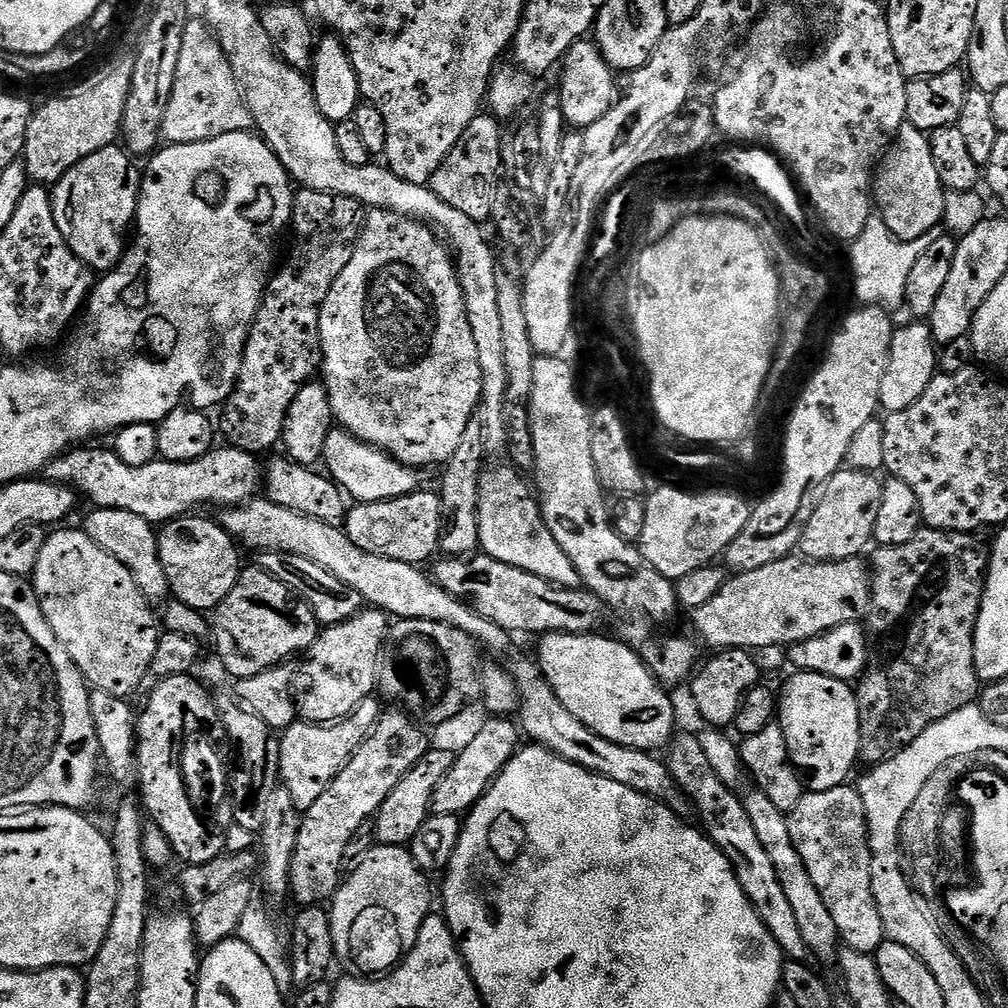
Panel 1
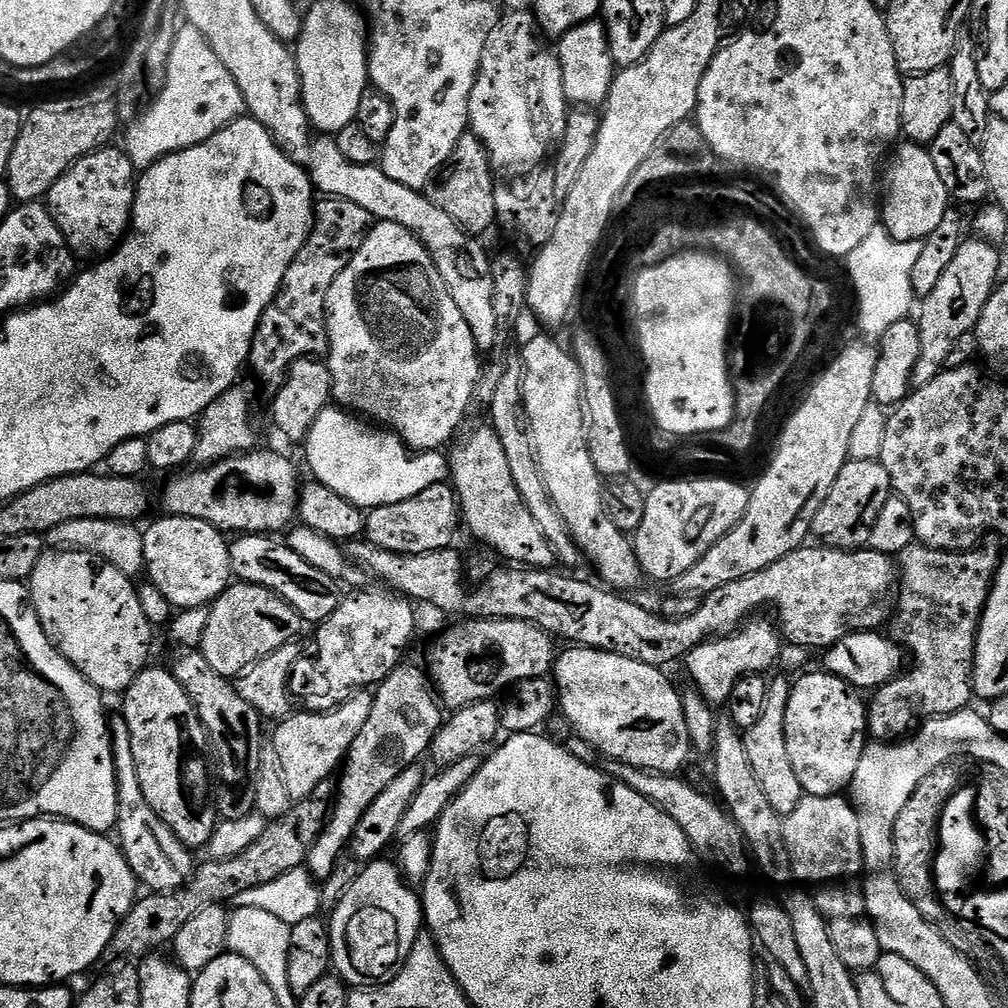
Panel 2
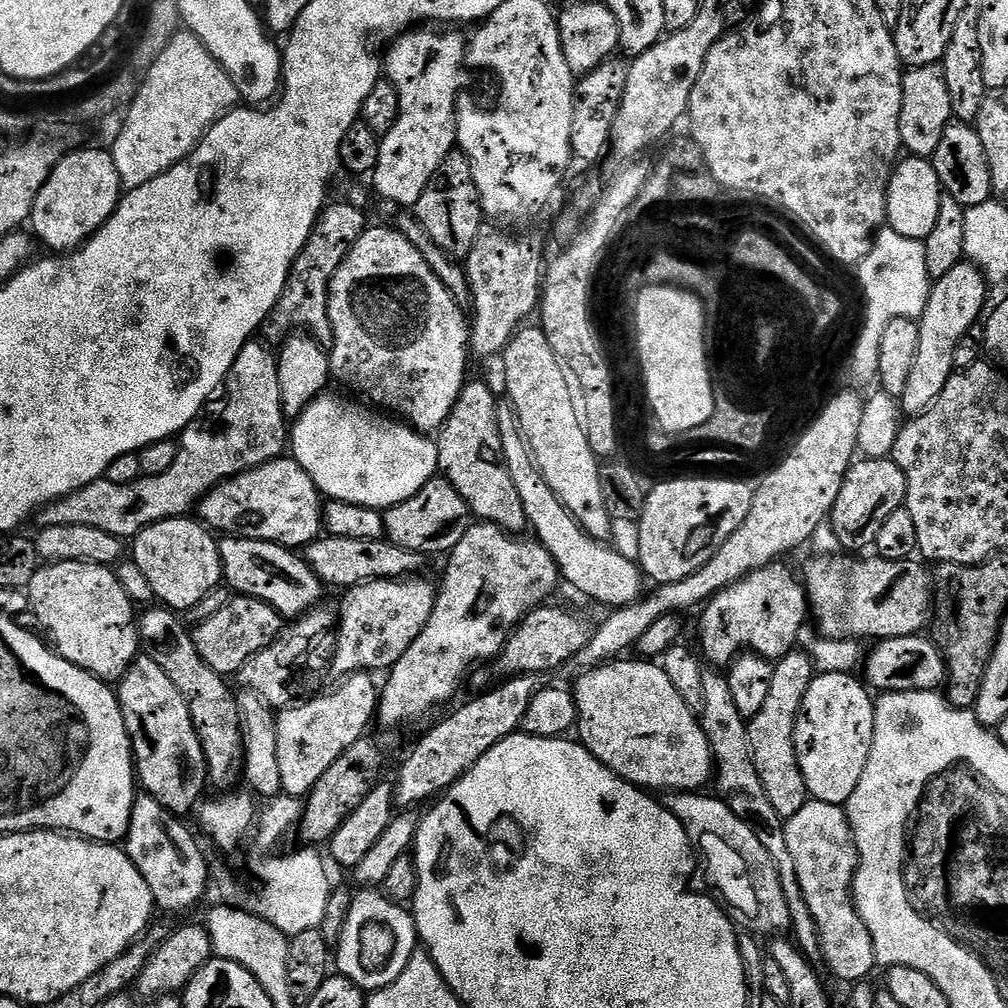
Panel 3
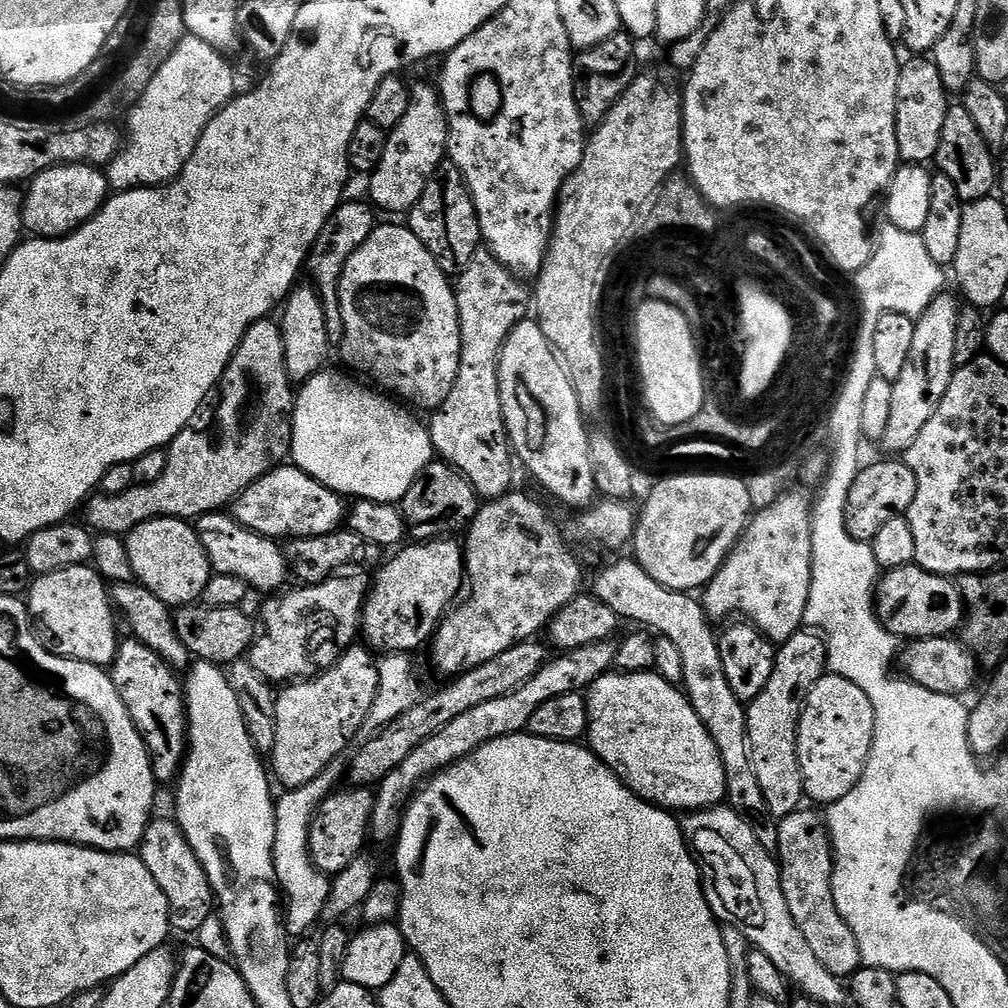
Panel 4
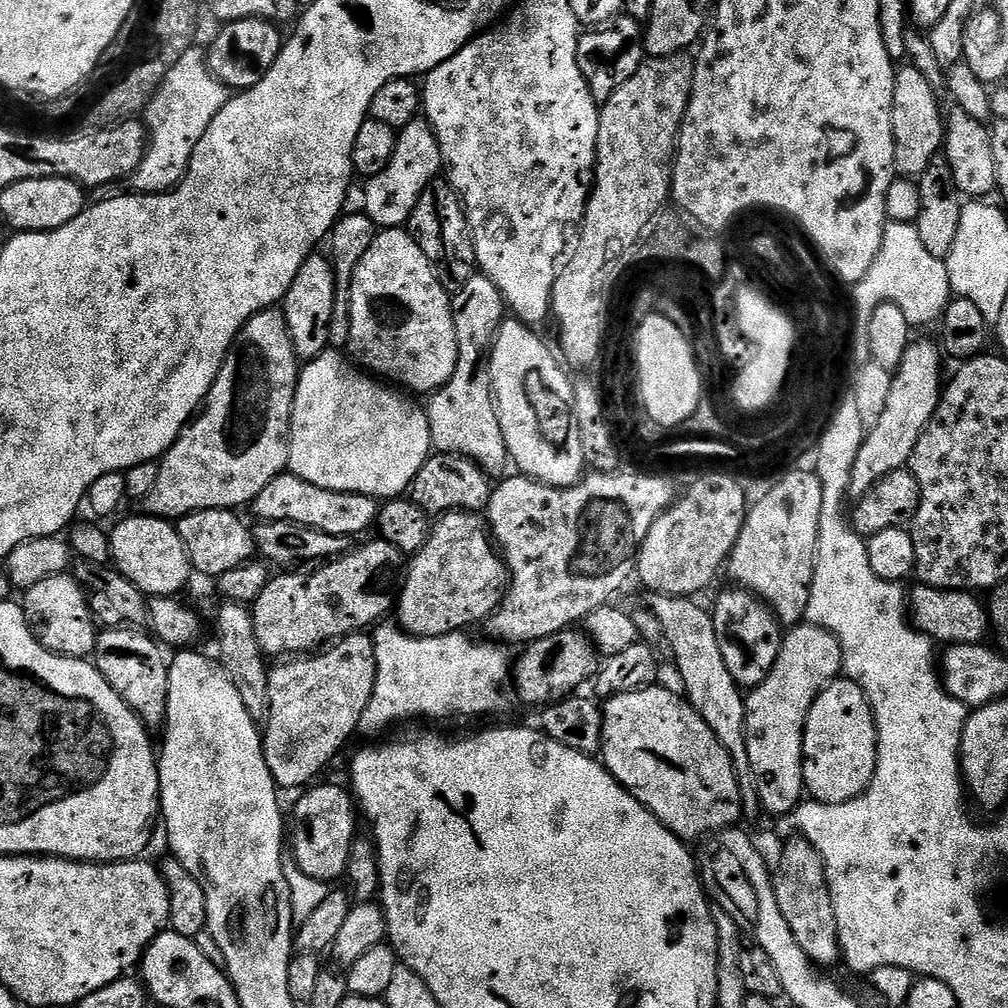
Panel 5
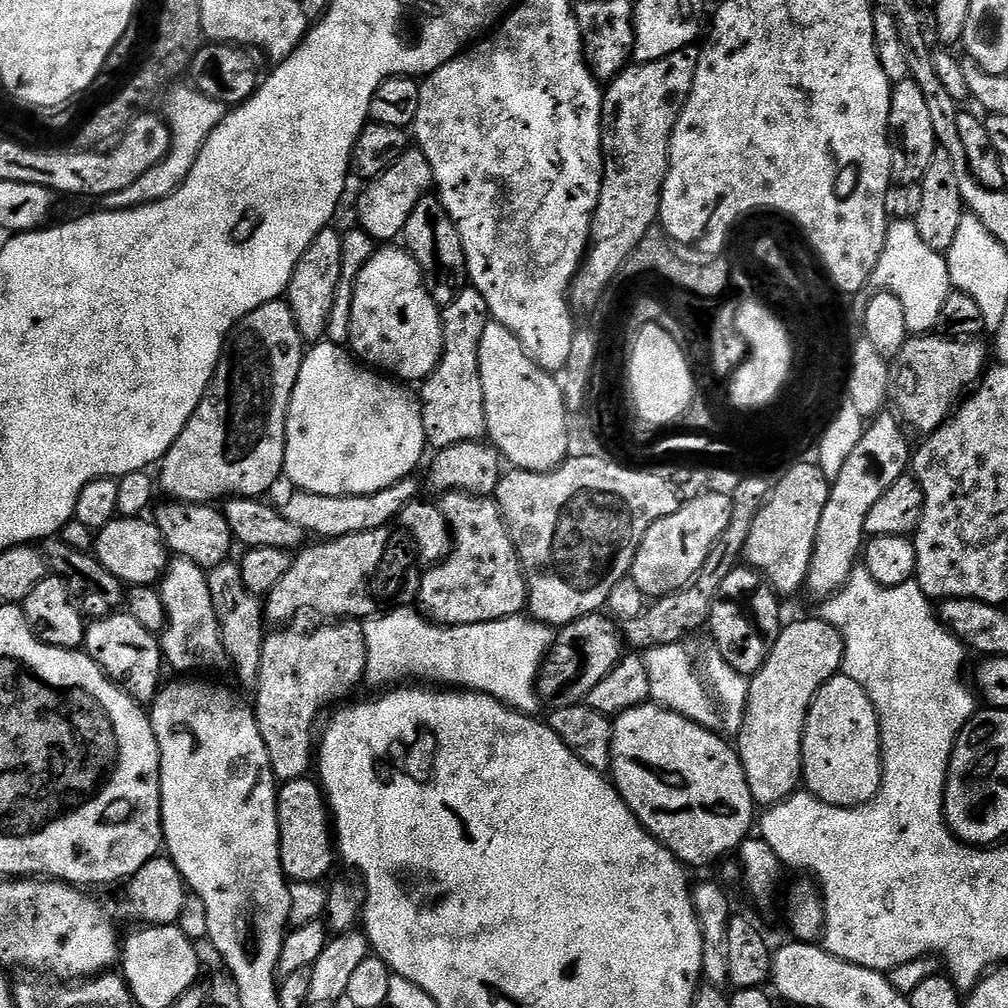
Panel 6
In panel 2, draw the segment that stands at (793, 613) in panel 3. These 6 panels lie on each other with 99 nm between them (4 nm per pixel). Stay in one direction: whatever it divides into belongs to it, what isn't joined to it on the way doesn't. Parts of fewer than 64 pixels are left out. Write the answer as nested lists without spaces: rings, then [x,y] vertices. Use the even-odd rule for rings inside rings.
[[[760,619],[745,623],[731,636],[717,636],[702,646],[694,646],[694,650],[688,652],[686,665],[688,664],[688,676],[692,679],[689,680],[691,687],[702,694],[707,704],[727,705],[734,686],[738,686],[742,678],[759,676],[767,673],[767,668],[775,669],[779,665],[782,637],[771,619]]]

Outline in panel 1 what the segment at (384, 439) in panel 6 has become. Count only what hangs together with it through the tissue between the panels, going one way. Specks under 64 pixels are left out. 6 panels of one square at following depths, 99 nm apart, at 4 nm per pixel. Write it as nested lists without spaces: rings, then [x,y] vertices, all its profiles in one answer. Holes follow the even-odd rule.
[[[334,430],[326,438],[322,464],[323,467],[328,467],[327,475],[339,484],[353,501],[362,504],[393,500],[415,492],[421,487],[420,480],[416,477],[419,476],[417,469],[398,463],[393,456],[389,456],[381,448],[362,442],[343,430]]]

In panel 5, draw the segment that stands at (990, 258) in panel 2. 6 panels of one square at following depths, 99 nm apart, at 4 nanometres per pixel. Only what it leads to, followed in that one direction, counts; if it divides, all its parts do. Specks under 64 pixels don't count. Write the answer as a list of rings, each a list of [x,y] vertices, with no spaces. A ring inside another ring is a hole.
[[[916,338],[909,344],[898,371],[892,377],[890,394],[886,398],[886,410],[882,410],[882,418],[878,418],[874,427],[867,429],[862,446],[858,450],[858,458],[854,458],[854,468],[850,470],[849,497],[862,497],[866,494],[866,490],[873,488],[882,478],[886,478],[886,474],[899,468],[908,468],[908,459],[914,454],[914,446],[918,446],[918,438],[930,422],[940,401],[942,391],[940,375],[944,372],[944,362],[946,363],[946,360],[942,355],[941,345],[936,340],[934,342]]]

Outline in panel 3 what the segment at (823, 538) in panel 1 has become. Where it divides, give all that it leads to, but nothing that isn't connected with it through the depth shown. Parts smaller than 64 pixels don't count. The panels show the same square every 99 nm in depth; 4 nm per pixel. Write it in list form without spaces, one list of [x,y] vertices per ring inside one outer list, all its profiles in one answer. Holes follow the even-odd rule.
[[[891,458],[886,460],[857,459],[848,467],[844,476],[842,490],[830,513],[830,523],[834,534],[838,534],[841,549],[853,548],[860,554],[871,549],[878,538],[878,530],[886,523],[886,518],[894,510],[905,507],[908,498],[906,474]],[[863,548],[868,548],[864,549]],[[861,551],[861,552],[860,552]]]

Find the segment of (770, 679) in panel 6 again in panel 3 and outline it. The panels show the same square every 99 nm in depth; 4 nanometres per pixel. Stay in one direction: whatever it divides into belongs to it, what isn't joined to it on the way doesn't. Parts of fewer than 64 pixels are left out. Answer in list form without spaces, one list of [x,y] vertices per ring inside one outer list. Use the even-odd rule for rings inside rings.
[[[794,650],[775,661],[775,666],[766,702],[762,710],[758,710],[758,714],[748,720],[748,741],[758,778],[762,778],[762,790],[766,790],[766,798],[770,798],[770,803],[774,810],[778,810],[781,820],[786,821],[794,818],[794,814],[798,814],[798,810],[802,810],[802,806],[810,798],[808,787],[802,778],[802,770],[798,766],[794,730],[802,698],[814,675],[814,665],[807,652]]]

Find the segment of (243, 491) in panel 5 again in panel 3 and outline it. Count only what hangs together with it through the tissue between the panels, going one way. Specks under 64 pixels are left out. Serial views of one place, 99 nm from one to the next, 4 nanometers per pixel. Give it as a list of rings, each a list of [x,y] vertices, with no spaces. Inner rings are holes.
[[[250,342],[246,346],[242,346],[242,350],[238,354],[238,358],[234,362],[234,366],[230,370],[228,379],[226,381],[226,392],[228,388],[228,401],[224,404],[224,421],[220,424],[220,429],[215,432],[212,428],[199,428],[199,423],[193,422],[179,433],[178,443],[180,445],[180,453],[178,458],[174,458],[174,466],[170,466],[170,470],[166,470],[166,474],[158,474],[157,476],[141,476],[140,479],[130,482],[129,484],[119,484],[118,482],[110,482],[107,478],[101,478],[90,482],[86,486],[82,486],[78,490],[74,490],[69,496],[58,498],[52,504],[45,504],[43,508],[39,509],[34,516],[34,524],[37,529],[49,528],[50,526],[98,526],[98,530],[106,530],[106,534],[114,534],[121,538],[134,538],[141,530],[151,524],[157,524],[160,520],[174,520],[177,518],[184,518],[189,515],[188,512],[199,505],[200,499],[206,495],[211,488],[217,488],[223,480],[229,480],[231,476],[237,476],[243,472],[248,472],[252,468],[256,468],[260,464],[265,464],[271,460],[281,459],[285,455],[286,449],[290,444],[290,424],[284,415],[284,407],[282,406],[282,390],[278,386],[278,370],[280,369],[278,363],[278,356],[275,351],[272,352],[267,343]]]

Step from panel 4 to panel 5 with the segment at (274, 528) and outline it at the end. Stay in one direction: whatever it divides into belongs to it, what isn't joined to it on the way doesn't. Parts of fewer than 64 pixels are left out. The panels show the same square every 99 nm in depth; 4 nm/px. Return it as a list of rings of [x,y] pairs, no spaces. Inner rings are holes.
[[[291,474],[274,478],[274,482],[270,482],[270,486],[266,486],[266,490],[262,490],[262,494],[258,494],[258,498],[252,501],[250,508],[256,511],[257,521],[289,520],[307,528],[322,530],[326,534],[349,538],[362,535],[378,520],[378,504],[373,497],[357,492],[326,490]]]

